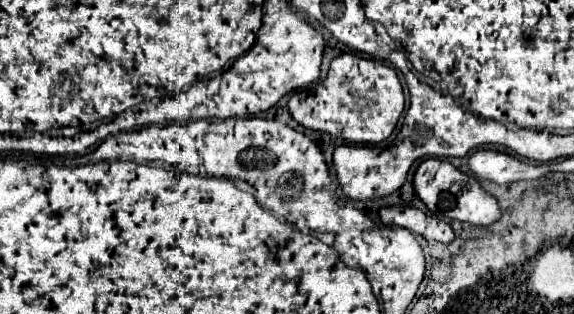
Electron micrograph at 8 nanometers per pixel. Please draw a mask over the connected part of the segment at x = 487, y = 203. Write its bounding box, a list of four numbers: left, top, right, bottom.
[413,158,501,226]

